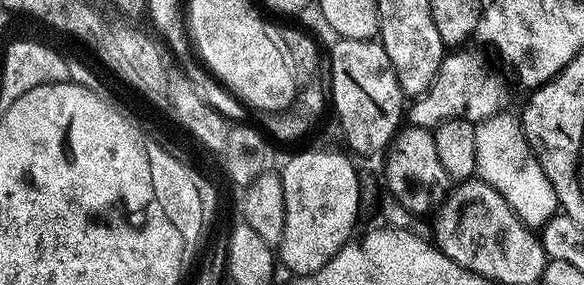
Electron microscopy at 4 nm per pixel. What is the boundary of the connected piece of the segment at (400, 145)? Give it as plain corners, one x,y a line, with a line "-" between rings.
423,126
401,127
388,145
384,158
383,183
386,188
388,183
393,198
406,211
424,212
428,207
431,209
445,195
450,178
446,170
442,170
442,162
438,162
438,150
434,150
434,138
429,129

